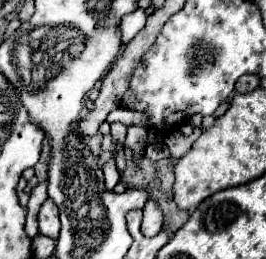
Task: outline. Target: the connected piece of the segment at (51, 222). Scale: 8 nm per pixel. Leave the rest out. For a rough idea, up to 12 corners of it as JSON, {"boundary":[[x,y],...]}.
{"boundary":[[48,198],[38,212],[40,234],[58,238],[58,206]]}

